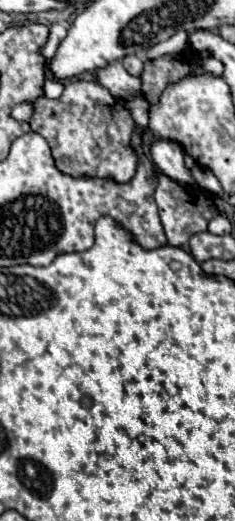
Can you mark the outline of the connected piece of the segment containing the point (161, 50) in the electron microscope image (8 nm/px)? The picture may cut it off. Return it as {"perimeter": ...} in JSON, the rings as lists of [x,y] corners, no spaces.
{"perimeter":[[[179,30],[169,40],[159,42],[159,44],[147,48],[145,60],[157,60],[157,58],[167,56],[167,54],[181,54],[185,48],[187,48],[187,32],[185,30]]]}

